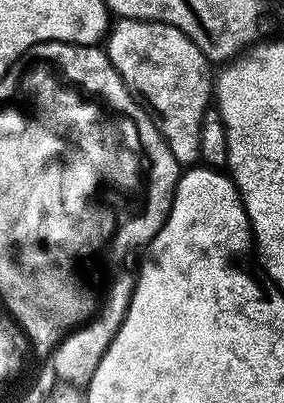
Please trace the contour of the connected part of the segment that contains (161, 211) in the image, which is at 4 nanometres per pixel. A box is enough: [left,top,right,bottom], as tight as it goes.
[25,40,184,260]

